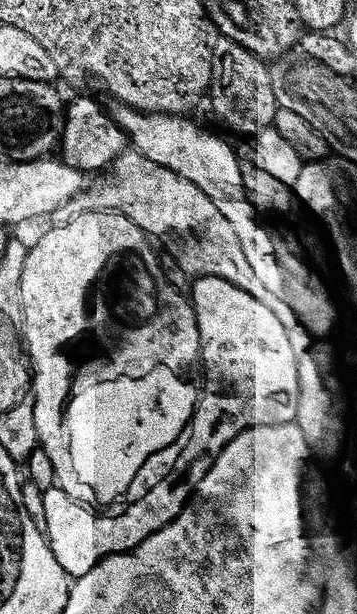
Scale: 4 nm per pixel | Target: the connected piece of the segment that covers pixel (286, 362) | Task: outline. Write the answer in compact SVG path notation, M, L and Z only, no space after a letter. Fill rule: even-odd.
M199 278L193 285L192 305L200 328L200 362L203 367L206 365L206 386L204 382L204 393L198 399L199 420L190 423L177 456L170 460L170 467L161 471L159 478L151 477L145 483L134 506L120 506L114 513L112 510L96 512L95 507L72 500L61 488L51 488L41 495L46 540L56 560L60 560L60 568L71 579L88 576L106 558L128 554L165 526L172 525L190 505L198 485L236 436L257 426L297 423L300 354L294 351L291 331L280 324L276 312L264 308L256 296L248 296L236 284L228 284L228 280Z

